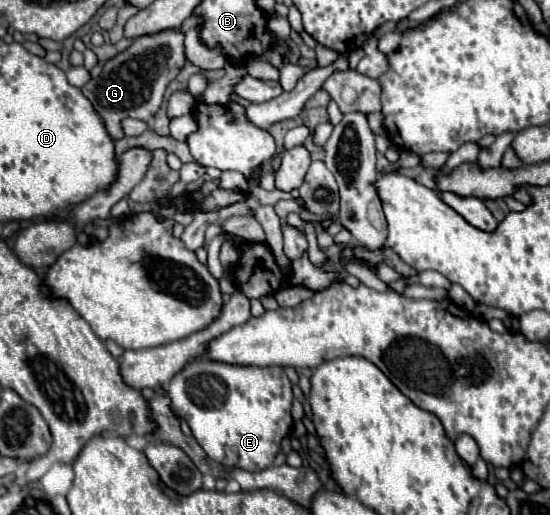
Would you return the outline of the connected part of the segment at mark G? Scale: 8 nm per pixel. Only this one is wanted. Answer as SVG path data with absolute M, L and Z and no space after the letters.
M167 29L161 33L137 37L131 47L103 65L99 79L91 79L87 85L83 85L83 95L101 113L107 131L115 141L123 137L121 119L135 117L141 121L149 121L161 107L167 85L179 75L187 61L183 39L185 35L181 33L181 29Z

